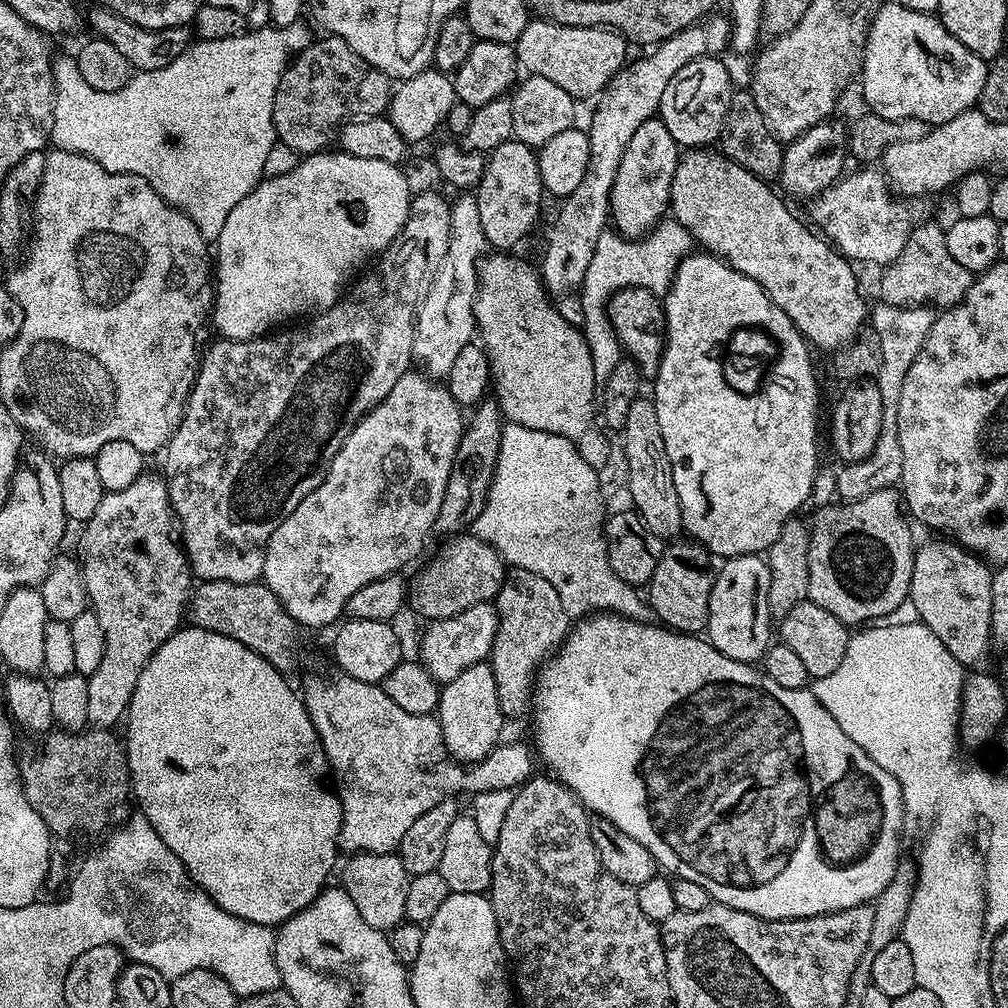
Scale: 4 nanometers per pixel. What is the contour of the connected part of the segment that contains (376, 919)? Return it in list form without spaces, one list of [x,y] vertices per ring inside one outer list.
[[[357,852],[347,857],[344,873],[339,883],[350,894],[354,906],[358,906],[358,914],[363,920],[381,930],[391,930],[404,920],[406,910],[406,890],[410,879],[406,866],[402,866],[399,855],[387,852],[374,854],[373,852]]]

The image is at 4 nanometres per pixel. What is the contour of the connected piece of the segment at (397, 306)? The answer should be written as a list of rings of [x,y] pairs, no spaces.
[[[433,190],[412,196],[412,205],[408,208],[408,220],[404,224],[404,228],[396,235],[396,241],[391,244],[386,251],[375,257],[374,263],[371,265],[371,268],[373,267],[372,272],[365,271],[363,275],[361,275],[359,279],[357,279],[355,283],[345,291],[342,299],[340,299],[334,307],[327,308],[326,311],[311,317],[311,319],[305,323],[308,324],[305,328],[296,328],[300,326],[292,326],[287,330],[273,331],[271,334],[266,336],[256,336],[253,340],[225,340],[223,338],[216,338],[216,341],[214,341],[208,349],[206,349],[207,347],[203,349],[202,355],[198,360],[196,379],[192,381],[192,391],[188,394],[186,407],[182,412],[182,419],[176,431],[172,433],[172,439],[169,440],[166,445],[166,453],[168,452],[168,472],[166,471],[168,497],[172,503],[172,511],[176,514],[178,531],[182,537],[184,552],[188,555],[188,565],[192,567],[192,575],[197,581],[221,580],[222,582],[238,582],[239,584],[257,583],[264,574],[264,548],[268,544],[270,534],[274,534],[274,530],[278,530],[278,526],[282,526],[282,522],[286,518],[290,518],[290,514],[294,514],[294,510],[298,510],[298,502],[302,502],[302,498],[306,498],[306,494],[313,492],[313,490],[323,482],[324,473],[328,470],[329,462],[338,454],[342,442],[350,434],[352,427],[354,427],[355,424],[369,412],[369,410],[374,406],[378,406],[378,402],[382,402],[382,398],[386,398],[386,394],[390,394],[390,390],[394,390],[394,382],[398,382],[398,378],[402,378],[409,371],[408,363],[411,365],[414,360],[412,347],[414,346],[414,334],[416,333],[416,315],[420,309],[420,303],[424,301],[426,294],[430,294],[430,282],[434,282],[434,274],[438,270],[438,262],[442,262],[443,256],[446,255],[446,246],[450,242],[450,210],[452,209],[452,206],[447,199],[444,201],[438,193],[439,191]]]

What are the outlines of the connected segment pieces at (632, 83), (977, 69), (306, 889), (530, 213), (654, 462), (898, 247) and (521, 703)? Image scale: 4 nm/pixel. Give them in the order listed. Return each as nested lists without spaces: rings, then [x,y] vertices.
[[[709,15],[692,27],[683,28],[678,34],[661,40],[651,50],[645,51],[648,53],[641,60],[633,59],[621,68],[595,101],[597,104],[592,112],[592,125],[586,128],[590,142],[590,166],[586,166],[581,184],[559,201],[556,221],[544,244],[544,261],[538,264],[540,279],[553,297],[575,293],[584,283],[586,266],[590,266],[598,238],[605,232],[610,220],[612,186],[626,150],[626,142],[630,142],[634,130],[638,130],[642,122],[653,119],[659,113],[660,99],[662,94],[666,94],[666,86],[670,86],[670,78],[674,78],[674,74],[678,74],[686,62],[694,62],[703,56],[720,56],[723,48],[729,47],[732,38],[729,17],[716,15]]]
[[[899,2],[884,4],[873,14],[872,20],[870,16],[862,44],[862,68],[863,64],[864,100],[871,115],[891,120],[918,118],[929,126],[945,124],[950,118],[958,118],[958,114],[975,109],[989,70],[986,61],[966,50],[966,46],[948,33],[944,23],[933,13],[906,10]]]
[[[195,626],[181,627],[180,631],[174,633],[166,642],[162,642],[158,646],[158,650],[150,658],[150,662],[146,662],[146,666],[142,670],[142,674],[138,678],[138,686],[134,686],[134,694],[132,700],[128,703],[126,713],[126,724],[128,720],[128,740],[126,736],[126,751],[128,753],[128,778],[130,781],[130,792],[138,803],[139,811],[143,812],[146,819],[150,822],[150,826],[154,826],[154,830],[158,834],[158,838],[162,838],[162,842],[166,842],[166,846],[170,846],[170,850],[174,850],[174,854],[182,862],[182,866],[188,872],[188,877],[192,879],[193,884],[197,888],[204,891],[204,894],[212,899],[212,901],[222,910],[226,910],[232,916],[237,916],[243,920],[249,920],[255,924],[263,924],[265,926],[279,926],[284,924],[291,916],[298,914],[306,906],[310,906],[310,902],[314,902],[314,898],[318,898],[318,894],[324,891],[329,883],[328,875],[332,872],[332,867],[336,864],[336,852],[341,851],[340,831],[342,830],[342,806],[340,805],[340,797],[336,795],[331,787],[324,785],[324,779],[329,779],[330,769],[328,767],[328,759],[324,753],[322,742],[318,738],[318,734],[314,730],[314,726],[310,722],[310,714],[306,710],[303,699],[299,695],[292,693],[292,688],[287,684],[285,673],[278,671],[270,662],[266,662],[266,658],[262,658],[258,654],[254,654],[254,650],[250,650],[246,646],[242,646],[242,642],[234,642],[234,638],[226,638],[226,634],[214,634],[205,628],[197,628]]]
[[[515,138],[502,141],[487,153],[484,173],[474,195],[478,202],[478,219],[482,221],[482,234],[486,234],[488,244],[496,250],[515,249],[512,247],[522,243],[535,226],[540,203],[546,200],[534,149]]]
[[[638,398],[630,406],[622,429],[624,460],[628,463],[628,492],[632,495],[631,507],[646,522],[646,526],[654,530],[659,540],[668,542],[684,532],[682,506],[678,502],[678,490],[674,490],[674,474],[666,454],[666,442],[662,442],[658,410],[651,399],[644,399]]]
[[[868,166],[860,170],[864,172],[849,171],[832,187],[815,197],[811,201],[811,223],[849,261],[869,260],[872,264],[887,266],[896,261],[898,254],[902,254],[902,246],[912,232],[914,219],[912,208],[908,205],[911,203],[895,195],[883,171],[876,169],[875,172],[874,169]]]
[[[512,568],[505,575],[502,586],[496,595],[494,607],[496,616],[500,621],[492,646],[490,663],[494,674],[494,682],[498,686],[498,706],[505,718],[512,718],[512,716],[522,715],[524,711],[526,713],[529,711],[532,685],[535,683],[539,668],[568,636],[570,618],[562,606],[562,598],[558,598],[558,590],[554,590],[554,586],[550,586],[550,582],[546,582],[546,578],[521,568]]]

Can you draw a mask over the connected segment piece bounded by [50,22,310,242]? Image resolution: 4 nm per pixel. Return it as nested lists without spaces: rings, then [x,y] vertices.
[[[304,22],[257,28],[221,40],[197,39],[188,51],[178,54],[178,58],[174,58],[174,62],[170,62],[170,66],[162,66],[162,70],[136,72],[128,79],[126,86],[122,86],[122,90],[113,92],[94,90],[87,84],[86,78],[82,78],[82,74],[78,74],[78,66],[71,55],[64,56],[61,60],[59,57],[52,65],[52,81],[56,92],[52,96],[50,117],[51,147],[61,152],[77,152],[83,156],[89,156],[94,162],[98,162],[98,166],[102,166],[106,170],[118,174],[134,174],[138,178],[150,182],[150,186],[154,186],[156,193],[167,204],[174,206],[182,214],[186,214],[186,218],[190,218],[190,222],[194,222],[194,226],[198,226],[198,230],[204,235],[205,240],[215,242],[222,234],[222,226],[226,226],[226,217],[230,215],[230,210],[234,210],[234,206],[238,206],[238,202],[242,202],[242,198],[246,198],[246,194],[250,194],[250,190],[254,190],[260,185],[260,181],[265,179],[266,158],[270,155],[272,147],[278,142],[276,127],[272,121],[274,94],[278,90],[278,82],[284,71],[288,69],[290,61],[297,52],[307,48],[309,43],[310,35],[308,36],[308,28]]]

